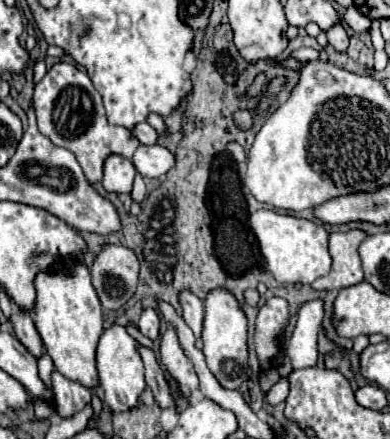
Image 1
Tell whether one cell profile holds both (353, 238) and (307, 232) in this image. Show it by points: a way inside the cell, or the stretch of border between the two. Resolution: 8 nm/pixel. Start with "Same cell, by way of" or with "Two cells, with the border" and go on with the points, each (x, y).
Two cells, with the border (311, 285), (313, 281), (323, 277), (323, 275), (327, 275), (331, 270), (332, 259), (328, 250), (328, 238), (330, 235)

